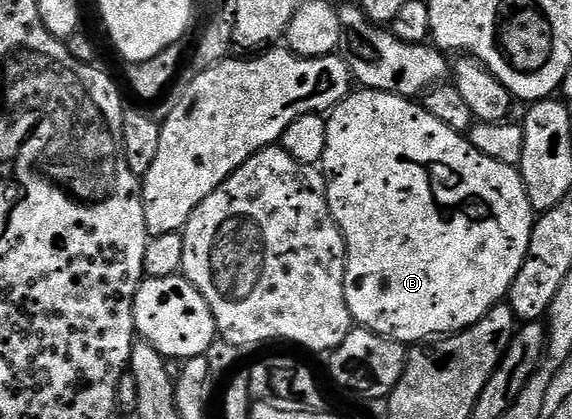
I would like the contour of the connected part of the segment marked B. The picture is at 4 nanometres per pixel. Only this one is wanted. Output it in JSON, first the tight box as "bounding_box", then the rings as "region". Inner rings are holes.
{"bounding_box":[319,88,535,346],"region":[[[370,88],[350,91],[345,100],[328,113],[325,125],[327,146],[319,167],[325,178],[327,206],[345,239],[345,297],[354,325],[385,336],[388,340],[395,340],[402,346],[413,346],[430,338],[444,338],[462,332],[508,297],[511,282],[515,282],[515,274],[519,274],[525,261],[535,219],[520,171],[514,165],[487,158],[487,154],[475,150],[473,143],[462,133],[451,130],[451,126],[443,126],[439,118],[427,114],[427,110],[416,99],[390,92],[376,92]]]}

